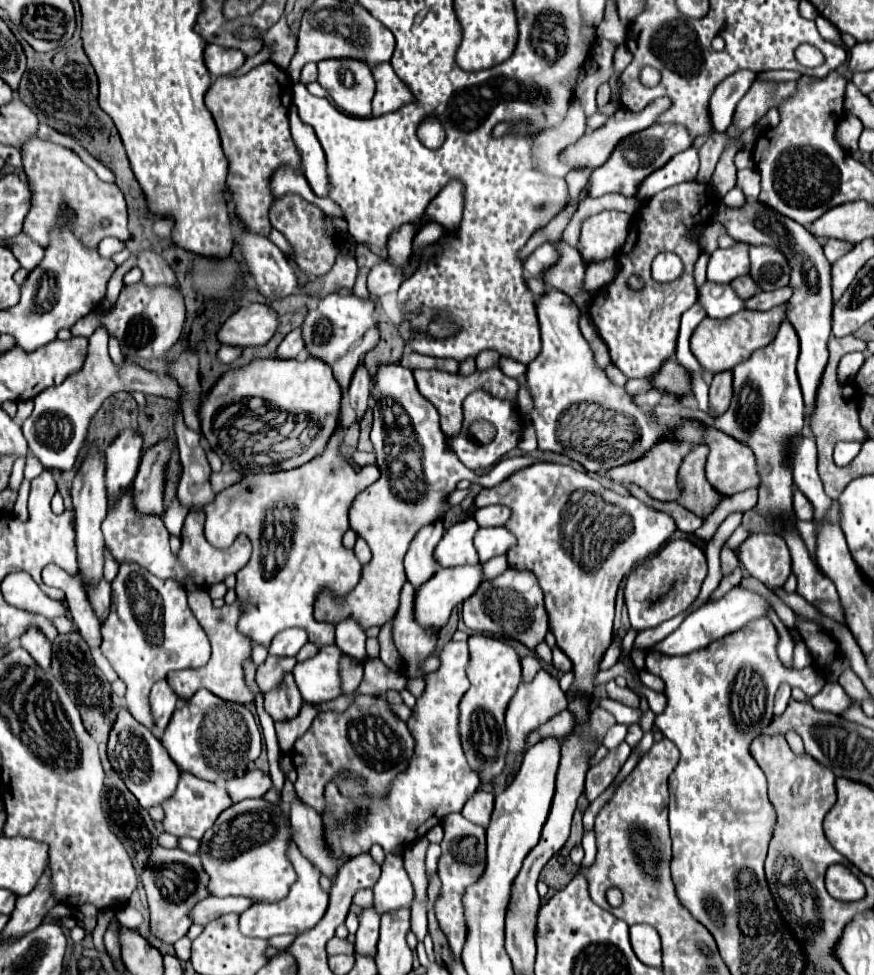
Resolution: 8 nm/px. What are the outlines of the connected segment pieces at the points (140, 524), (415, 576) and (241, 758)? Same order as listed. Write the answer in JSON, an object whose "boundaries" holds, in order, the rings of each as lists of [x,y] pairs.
{"boundaries":[[[[126,490],[126,494],[108,510],[106,520],[102,522],[102,532],[106,538],[106,546],[118,564],[134,562],[150,570],[158,578],[174,578],[182,584],[190,578],[200,588],[208,588],[216,582],[222,582],[228,574],[236,574],[250,560],[252,544],[248,536],[238,536],[236,542],[226,550],[210,546],[204,536],[204,518],[204,512],[190,512],[186,516],[186,524],[182,528],[182,548],[178,556],[172,556],[168,544],[168,530],[162,518],[142,516],[140,512],[136,512],[132,506],[132,494],[130,490]]],[[[438,520],[436,524],[424,526],[412,540],[404,558],[404,568],[406,568],[408,582],[414,588],[420,588],[440,568],[438,560],[434,558],[434,548],[440,542],[442,534],[444,534],[444,524],[442,520]]],[[[198,690],[190,700],[184,702],[182,708],[174,712],[160,742],[180,770],[190,772],[196,778],[216,782],[230,770],[244,764],[248,766],[254,756],[260,754],[262,744],[258,742],[260,748],[254,748],[256,744],[252,740],[252,732],[258,732],[258,726],[246,706],[226,702],[208,690]]]]}

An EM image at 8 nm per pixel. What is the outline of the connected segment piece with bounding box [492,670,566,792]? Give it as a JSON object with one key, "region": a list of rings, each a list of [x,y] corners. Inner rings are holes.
{"region":[[[544,670],[538,672],[538,676],[530,682],[530,684],[520,684],[518,692],[514,694],[514,698],[510,700],[508,704],[508,710],[506,710],[506,734],[508,734],[508,754],[506,754],[506,768],[502,772],[502,776],[494,776],[492,780],[492,788],[494,792],[502,792],[508,782],[510,782],[510,776],[514,774],[514,768],[516,768],[516,762],[518,758],[524,754],[526,750],[526,740],[530,736],[532,730],[540,728],[542,724],[546,724],[548,720],[552,720],[556,714],[560,714],[562,710],[566,710],[566,694],[560,690],[558,686],[558,680],[554,680],[550,674],[546,674]]]}

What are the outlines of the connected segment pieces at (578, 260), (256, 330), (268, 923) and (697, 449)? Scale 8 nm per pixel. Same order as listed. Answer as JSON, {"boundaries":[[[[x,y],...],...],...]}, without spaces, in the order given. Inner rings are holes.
{"boundaries":[[[[562,240],[554,244],[560,248],[560,260],[554,268],[550,268],[550,272],[546,272],[544,284],[568,294],[576,302],[576,306],[586,314],[590,302],[590,296],[584,290],[586,264],[582,264],[582,256],[578,250],[570,248]]],[[[250,304],[232,314],[220,328],[218,340],[230,346],[262,346],[278,328],[278,312],[268,304]]],[[[290,844],[290,862],[298,874],[298,880],[292,884],[288,896],[280,902],[256,902],[246,912],[240,914],[240,932],[250,938],[270,938],[276,934],[300,934],[304,930],[314,928],[318,920],[322,920],[328,908],[328,894],[318,884],[318,870],[300,854],[300,850]]],[[[696,444],[684,456],[680,470],[678,470],[680,496],[676,500],[680,506],[684,506],[684,508],[698,514],[698,516],[704,516],[704,518],[716,508],[720,501],[720,494],[707,481],[705,475],[708,454],[708,446]]]]}

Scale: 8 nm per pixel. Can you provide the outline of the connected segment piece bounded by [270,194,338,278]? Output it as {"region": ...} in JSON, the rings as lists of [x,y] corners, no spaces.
{"region":[[[286,194],[286,196],[280,196],[274,200],[274,204],[270,208],[270,222],[276,230],[280,230],[288,238],[288,242],[294,248],[294,262],[310,278],[324,276],[332,268],[332,264],[338,256],[338,244],[324,236],[324,212],[320,208],[304,202],[300,196]]]}

